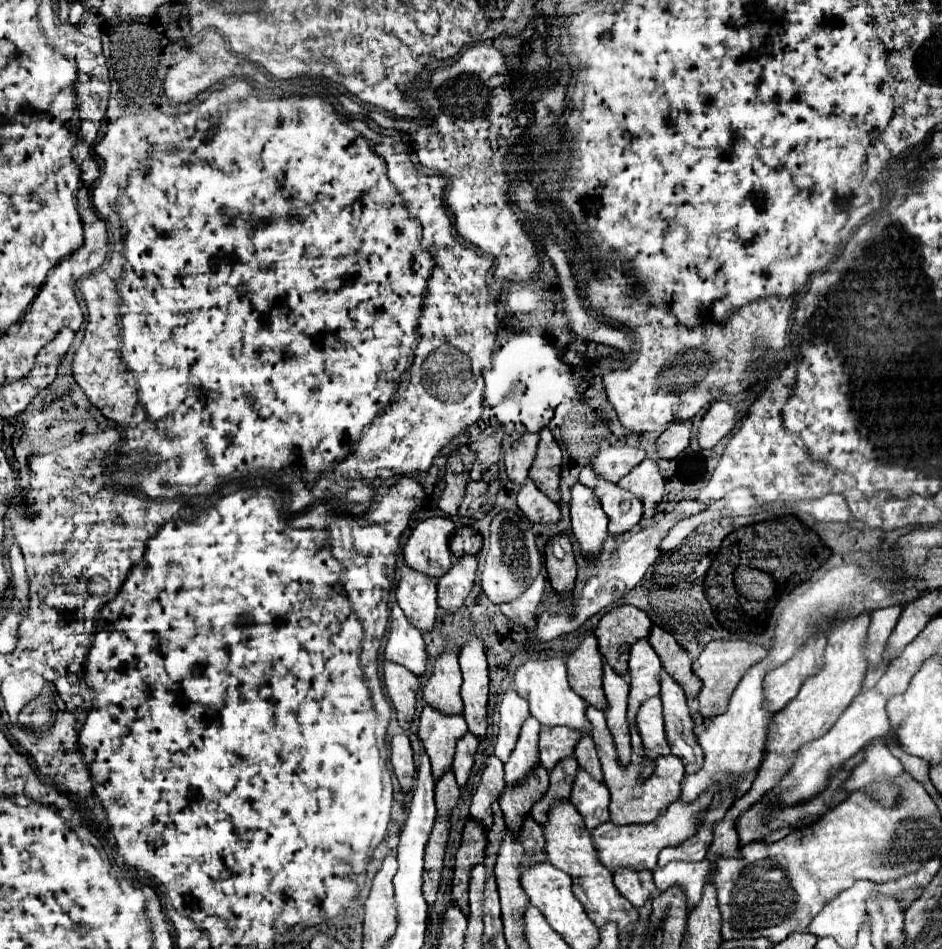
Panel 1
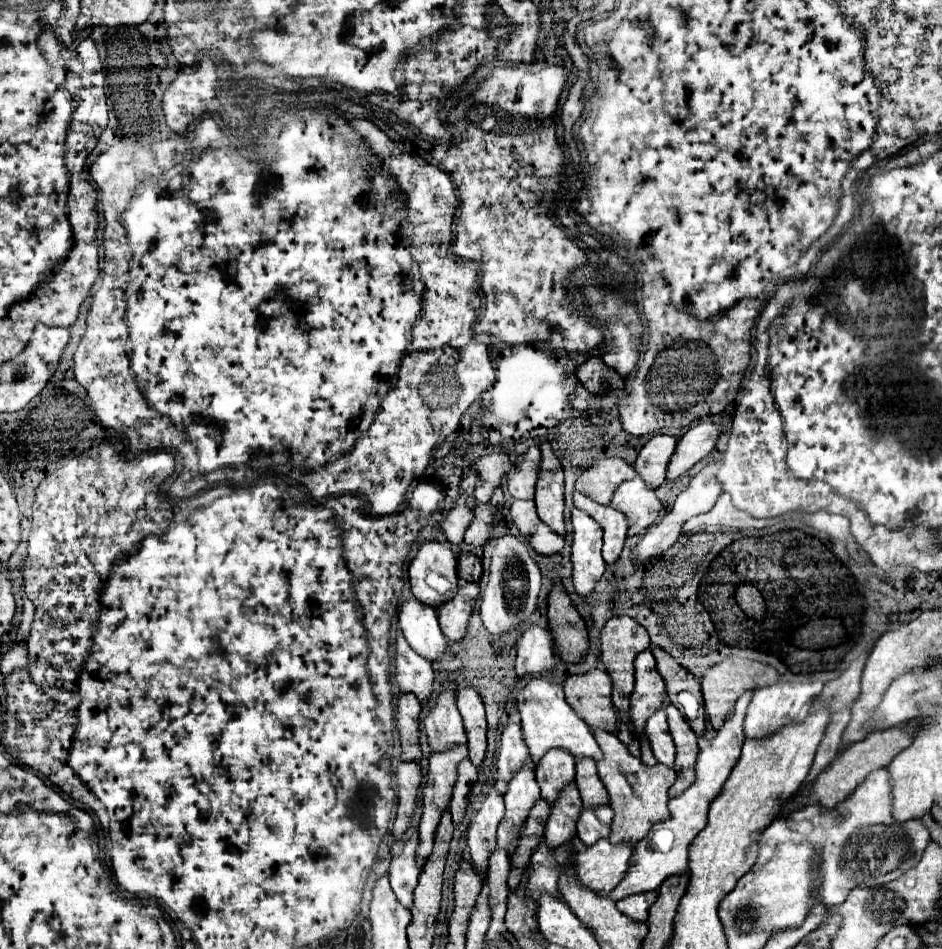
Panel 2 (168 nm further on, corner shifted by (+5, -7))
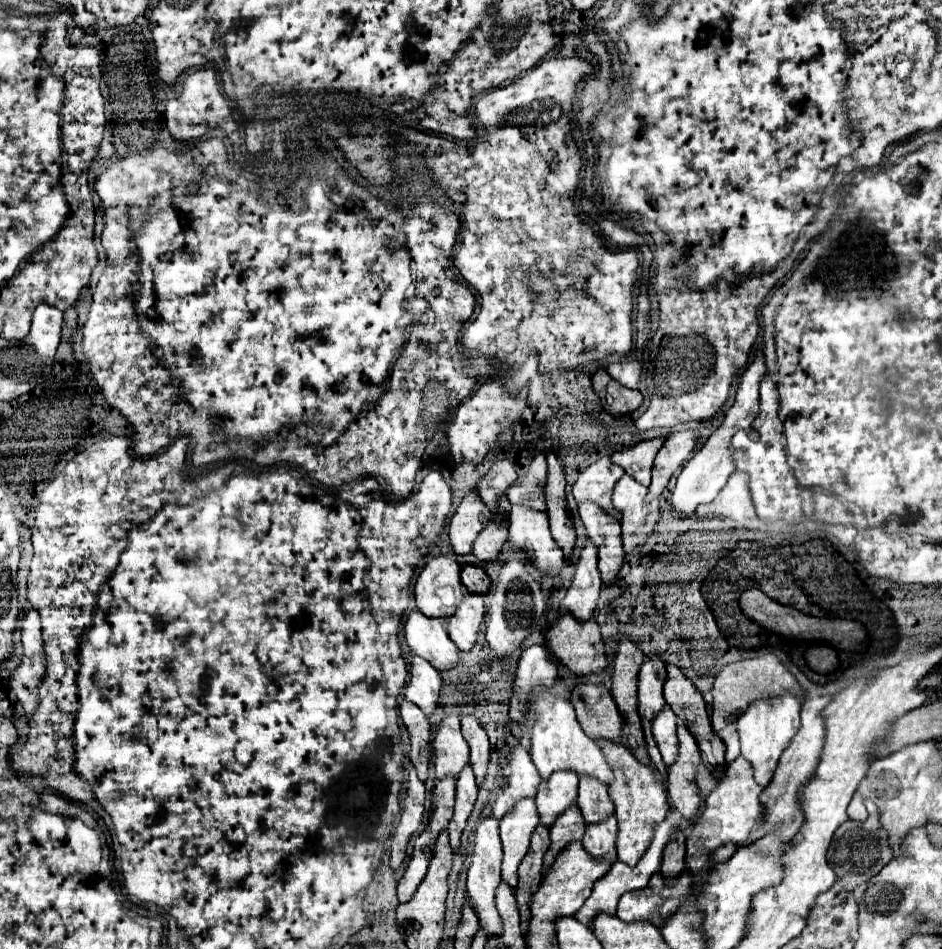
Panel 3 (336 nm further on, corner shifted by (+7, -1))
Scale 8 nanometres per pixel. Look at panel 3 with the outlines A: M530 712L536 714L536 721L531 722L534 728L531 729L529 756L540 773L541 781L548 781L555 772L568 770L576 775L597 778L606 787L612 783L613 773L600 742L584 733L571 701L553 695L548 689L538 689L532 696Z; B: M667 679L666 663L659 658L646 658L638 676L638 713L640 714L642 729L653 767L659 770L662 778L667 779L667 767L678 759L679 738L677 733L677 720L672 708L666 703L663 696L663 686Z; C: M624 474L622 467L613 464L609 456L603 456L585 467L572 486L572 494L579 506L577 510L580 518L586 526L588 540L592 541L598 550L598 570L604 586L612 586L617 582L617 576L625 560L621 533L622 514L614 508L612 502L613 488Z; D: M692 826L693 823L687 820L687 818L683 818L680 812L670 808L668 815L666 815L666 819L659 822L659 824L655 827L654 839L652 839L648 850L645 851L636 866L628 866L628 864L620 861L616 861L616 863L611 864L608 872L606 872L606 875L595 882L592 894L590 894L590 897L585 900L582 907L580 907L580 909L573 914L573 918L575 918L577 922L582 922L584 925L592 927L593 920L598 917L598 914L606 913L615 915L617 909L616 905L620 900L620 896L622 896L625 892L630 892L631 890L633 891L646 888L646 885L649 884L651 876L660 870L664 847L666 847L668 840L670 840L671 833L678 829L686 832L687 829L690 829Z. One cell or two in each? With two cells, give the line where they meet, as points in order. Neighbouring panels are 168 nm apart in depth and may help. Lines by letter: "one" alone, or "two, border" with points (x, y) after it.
A: one
B: two, border (666, 703), (651, 722), (651, 732), (660, 757), (667, 766)
C: two, border (578, 505), (584, 501), (596, 503), (620, 521)
D: one

